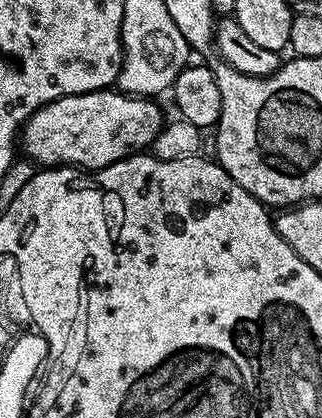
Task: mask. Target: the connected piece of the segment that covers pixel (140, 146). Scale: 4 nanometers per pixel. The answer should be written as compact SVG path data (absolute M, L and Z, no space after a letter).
M102 90L64 96L44 104L25 121L19 133L19 148L37 166L76 166L82 170L106 168L131 155L146 151L162 130L161 108L141 94L126 94L121 90Z

